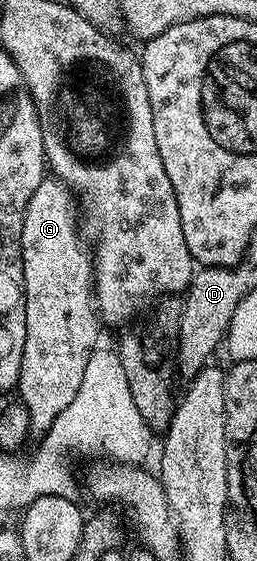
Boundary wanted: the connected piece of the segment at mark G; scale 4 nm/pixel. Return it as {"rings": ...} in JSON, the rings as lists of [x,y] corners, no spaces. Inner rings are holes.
{"rings":[[[46,176],[39,184],[39,188],[35,188],[21,225],[27,340],[23,344],[23,368],[19,368],[16,393],[20,402],[27,408],[29,433],[37,440],[44,438],[51,424],[59,416],[59,412],[63,412],[63,408],[67,408],[67,404],[75,400],[75,392],[79,392],[79,384],[83,384],[87,360],[91,360],[91,352],[99,346],[97,342],[99,315],[93,293],[94,261],[94,255],[83,241],[83,234],[79,229],[79,206],[73,191],[64,186],[59,179]]]}

